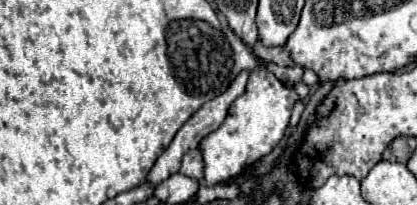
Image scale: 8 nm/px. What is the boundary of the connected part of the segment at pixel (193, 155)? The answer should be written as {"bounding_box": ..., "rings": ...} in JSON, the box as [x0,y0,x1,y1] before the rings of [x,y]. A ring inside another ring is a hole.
{"bounding_box":[179,148,203,180],"rings":[[[193,148],[183,156],[183,164],[181,164],[179,172],[185,176],[203,180],[203,154],[199,148]]]}

